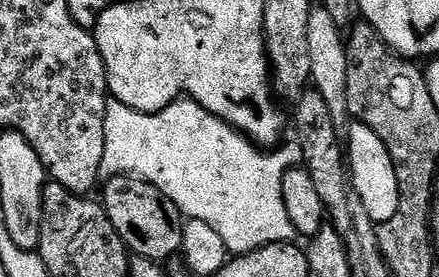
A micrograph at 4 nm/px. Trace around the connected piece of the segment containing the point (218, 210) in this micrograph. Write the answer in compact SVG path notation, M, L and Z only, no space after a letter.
M113 100L106 103L104 116L104 160L100 171L103 179L119 176L133 176L150 182L187 219L204 220L224 240L231 255L251 254L256 248L295 241L292 220L288 220L288 208L284 208L282 181L289 170L301 167L302 149L297 140L267 152L239 134L222 118L217 118L200 104L189 100L179 100L155 114L142 114L128 108L123 102Z

